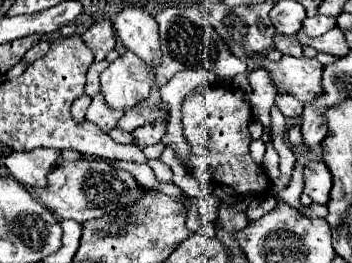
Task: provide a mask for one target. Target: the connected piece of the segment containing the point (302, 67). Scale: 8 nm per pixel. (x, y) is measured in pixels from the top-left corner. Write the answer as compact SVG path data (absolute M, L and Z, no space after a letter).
M282 55L280 61L270 61L266 57L254 57L252 59L254 67L260 67L260 69L266 69L270 73L270 79L276 87L278 93L288 93L288 95L294 95L296 99L300 101L310 101L310 99L316 99L320 95L320 75L322 75L322 65L314 59L308 59L308 57L290 57L290 55Z

